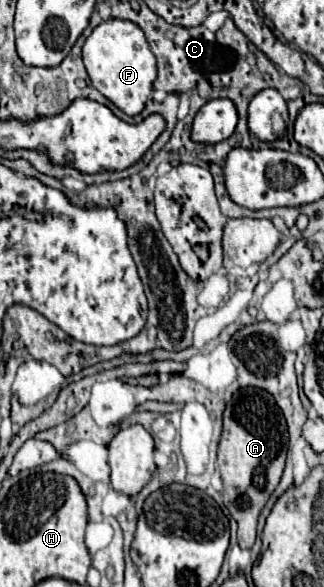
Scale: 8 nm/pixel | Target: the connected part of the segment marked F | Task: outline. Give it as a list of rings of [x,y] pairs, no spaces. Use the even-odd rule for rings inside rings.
[[[112,18],[96,26],[94,32],[86,38],[82,58],[92,86],[116,108],[128,116],[136,116],[144,110],[156,80],[156,58],[144,38],[144,32],[134,26],[134,22]]]

